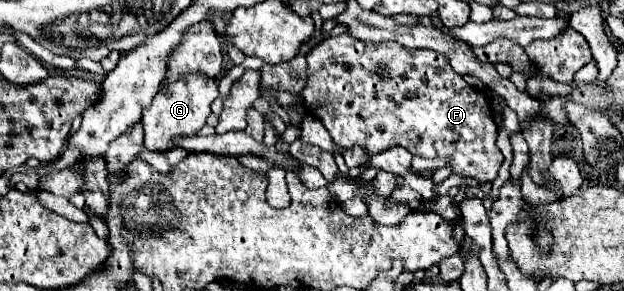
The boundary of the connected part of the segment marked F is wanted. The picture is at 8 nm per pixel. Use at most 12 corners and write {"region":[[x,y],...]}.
{"region":[[343,33],[307,55],[309,113],[337,145],[503,155],[487,95],[445,55]]}

